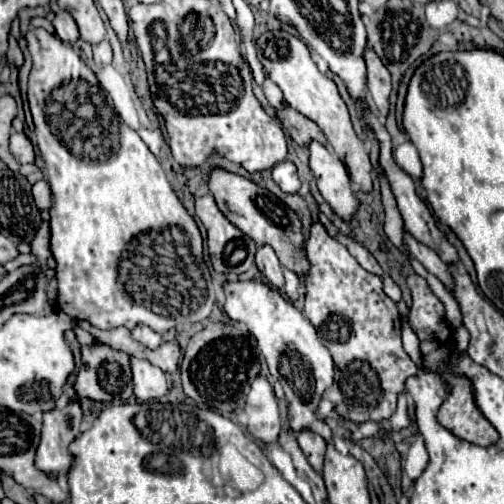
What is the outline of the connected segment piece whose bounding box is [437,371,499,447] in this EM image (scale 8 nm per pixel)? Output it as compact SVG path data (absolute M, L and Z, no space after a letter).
M445 371L443 377L451 383L451 395L437 413L439 423L465 441L471 441L483 447L493 445L499 439L499 433L473 405L469 379L457 377L449 371Z

